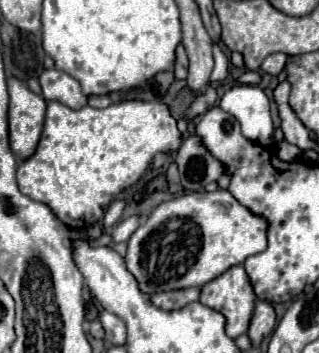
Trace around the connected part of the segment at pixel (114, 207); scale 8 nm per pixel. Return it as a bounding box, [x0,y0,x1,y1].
[104,199,126,229]

